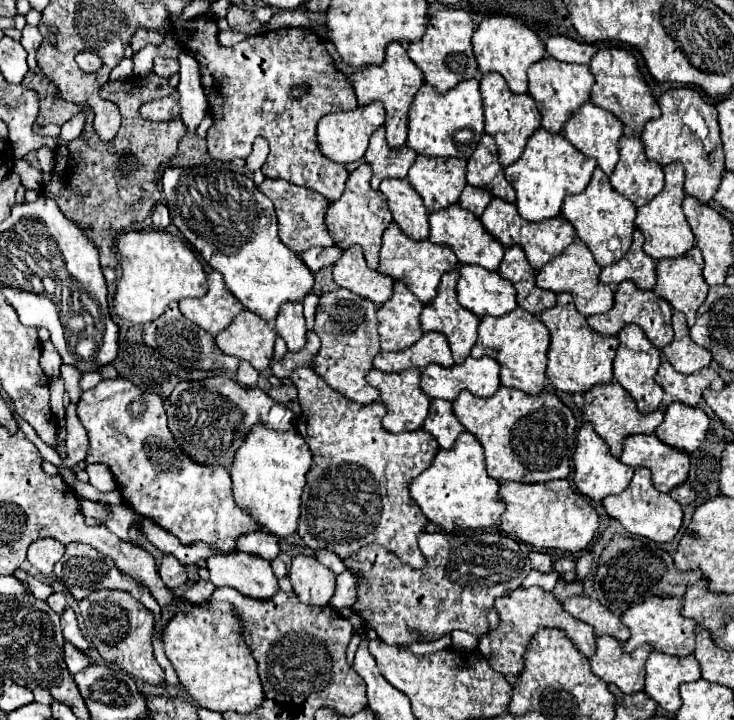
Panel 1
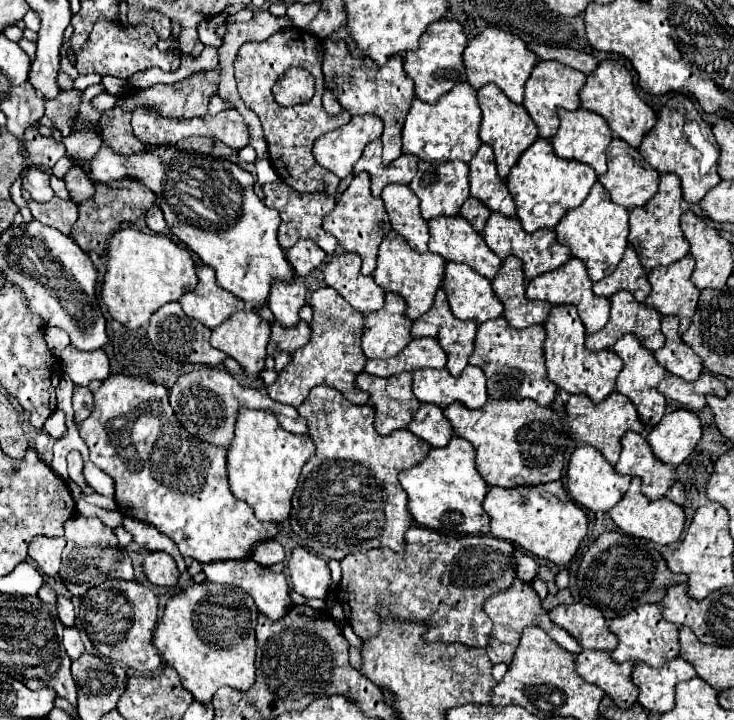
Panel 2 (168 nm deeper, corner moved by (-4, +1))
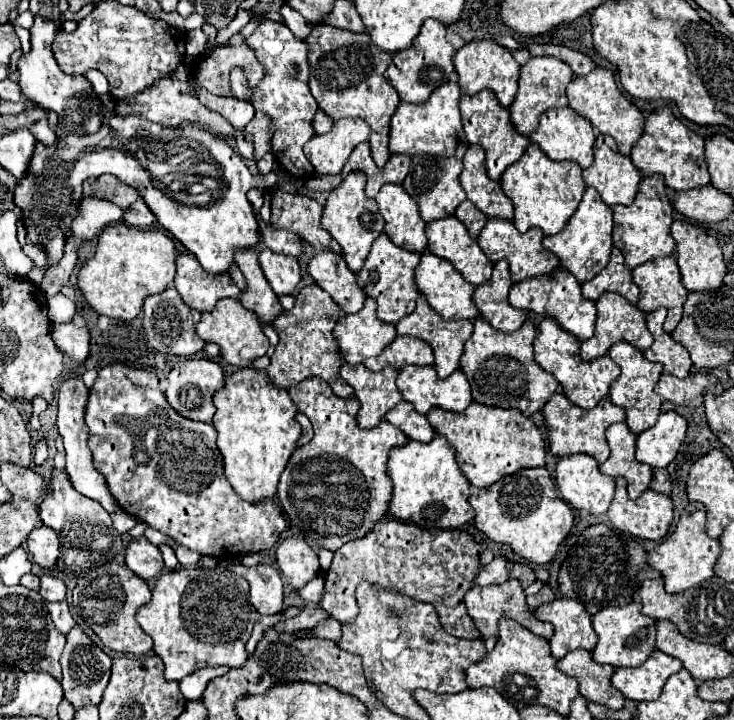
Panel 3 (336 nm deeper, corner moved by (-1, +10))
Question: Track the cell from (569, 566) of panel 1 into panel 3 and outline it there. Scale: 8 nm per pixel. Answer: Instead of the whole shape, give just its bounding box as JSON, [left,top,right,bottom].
[510,563,536,589]

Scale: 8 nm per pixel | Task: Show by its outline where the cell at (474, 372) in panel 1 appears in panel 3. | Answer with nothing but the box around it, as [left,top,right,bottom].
[397,366,473,414]

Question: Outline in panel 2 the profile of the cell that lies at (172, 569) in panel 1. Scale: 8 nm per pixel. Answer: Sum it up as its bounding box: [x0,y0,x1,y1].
[142,551,180,587]

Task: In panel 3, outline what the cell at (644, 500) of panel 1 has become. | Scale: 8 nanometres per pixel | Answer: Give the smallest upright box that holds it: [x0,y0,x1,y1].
[607,478,673,540]

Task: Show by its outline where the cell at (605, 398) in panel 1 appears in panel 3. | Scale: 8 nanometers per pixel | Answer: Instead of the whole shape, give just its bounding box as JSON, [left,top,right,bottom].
[543,392,625,464]

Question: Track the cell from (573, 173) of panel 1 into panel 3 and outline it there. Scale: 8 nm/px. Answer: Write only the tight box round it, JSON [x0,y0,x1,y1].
[501,144,585,236]

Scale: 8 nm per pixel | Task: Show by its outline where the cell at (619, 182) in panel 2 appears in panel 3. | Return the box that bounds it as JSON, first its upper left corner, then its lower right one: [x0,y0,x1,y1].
[583,134,641,206]

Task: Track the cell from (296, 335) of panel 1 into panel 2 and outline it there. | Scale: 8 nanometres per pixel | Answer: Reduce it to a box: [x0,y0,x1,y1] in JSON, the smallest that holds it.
[268,277,306,327]

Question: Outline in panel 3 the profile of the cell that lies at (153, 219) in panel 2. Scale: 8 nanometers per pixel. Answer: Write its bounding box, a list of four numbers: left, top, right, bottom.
[123,198,155,230]

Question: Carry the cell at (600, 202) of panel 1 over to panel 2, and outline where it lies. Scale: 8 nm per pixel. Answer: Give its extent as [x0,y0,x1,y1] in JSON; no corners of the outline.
[556,183,628,281]

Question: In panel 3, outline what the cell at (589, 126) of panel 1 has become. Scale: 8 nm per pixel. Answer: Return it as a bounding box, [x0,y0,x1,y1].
[529,106,597,168]

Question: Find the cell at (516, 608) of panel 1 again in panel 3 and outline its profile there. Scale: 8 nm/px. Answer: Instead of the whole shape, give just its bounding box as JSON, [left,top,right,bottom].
[465,578,553,640]

